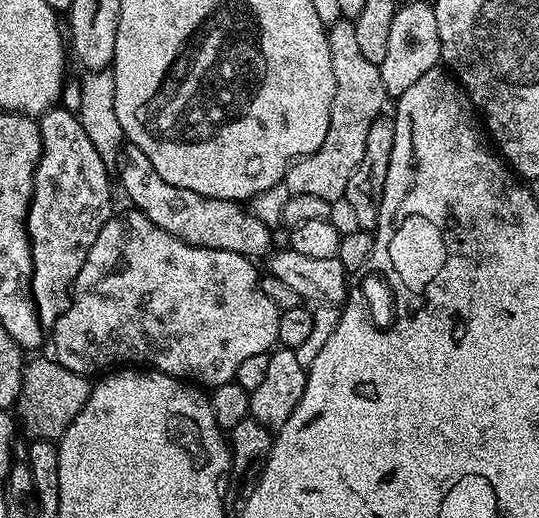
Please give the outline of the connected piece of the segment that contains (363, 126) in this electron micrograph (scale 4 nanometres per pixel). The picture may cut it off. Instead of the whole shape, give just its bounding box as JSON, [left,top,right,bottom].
[283,19,386,202]

